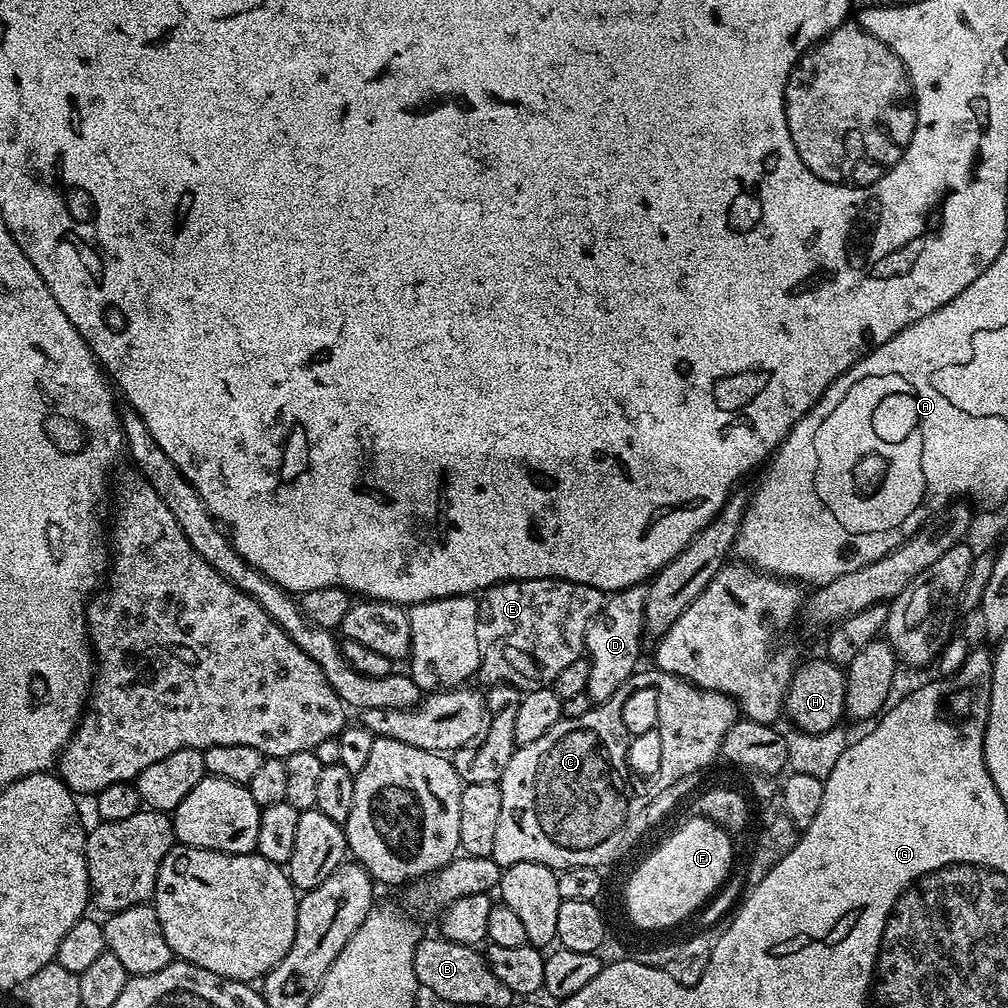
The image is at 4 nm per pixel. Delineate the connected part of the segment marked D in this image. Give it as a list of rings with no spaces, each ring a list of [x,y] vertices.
[[[635,584],[632,588],[623,588],[620,592],[614,592],[611,593],[605,599],[604,602],[604,609],[602,609],[599,614],[597,614],[594,619],[590,622],[590,626],[586,630],[586,638],[584,639],[584,652],[586,653],[586,659],[588,661],[588,665],[590,666],[590,682],[588,683],[588,690],[586,693],[587,699],[592,699],[592,702],[603,702],[605,700],[608,700],[613,696],[614,693],[618,691],[619,688],[623,684],[629,683],[633,678],[632,671],[636,668],[636,663],[640,660],[640,639],[643,638],[643,636],[646,636],[646,625],[644,623],[644,611],[646,610],[646,594],[648,593],[647,587],[645,587],[644,584]]]

